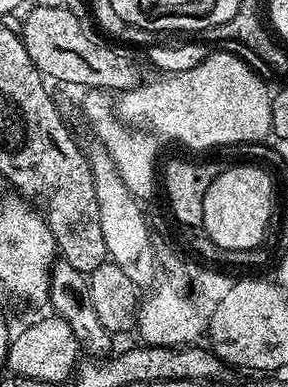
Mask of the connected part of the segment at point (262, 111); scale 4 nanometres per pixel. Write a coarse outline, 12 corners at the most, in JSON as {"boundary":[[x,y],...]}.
{"boundary":[[240,56],[121,92],[131,124],[186,147],[271,134],[271,88]]}

